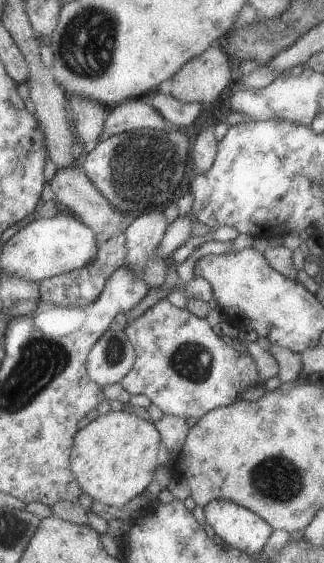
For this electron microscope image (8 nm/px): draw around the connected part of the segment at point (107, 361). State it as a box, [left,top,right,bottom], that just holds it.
[87,329,135,387]

